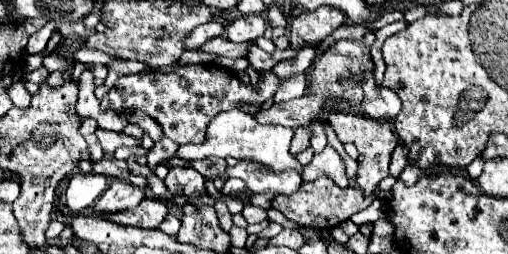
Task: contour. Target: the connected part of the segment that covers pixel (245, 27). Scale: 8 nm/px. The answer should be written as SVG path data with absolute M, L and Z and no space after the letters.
M242 16L238 20L234 20L228 28L226 28L226 38L232 42L252 42L258 36L262 36L266 30L266 22L262 16Z

